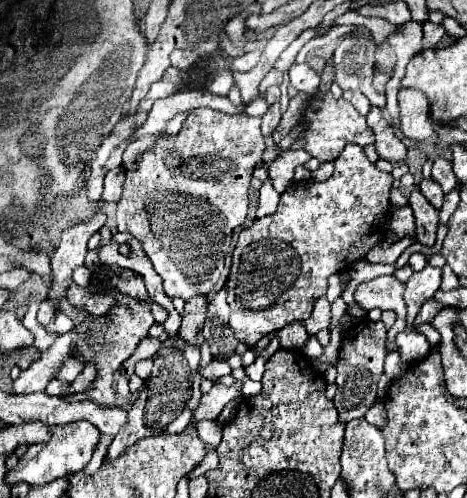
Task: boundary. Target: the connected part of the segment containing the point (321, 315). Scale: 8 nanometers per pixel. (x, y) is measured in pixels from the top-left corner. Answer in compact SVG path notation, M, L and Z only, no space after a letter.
M320 297L314 303L314 311L308 321L304 321L304 329L310 335L316 335L320 329L328 329L330 325L330 301L326 297Z

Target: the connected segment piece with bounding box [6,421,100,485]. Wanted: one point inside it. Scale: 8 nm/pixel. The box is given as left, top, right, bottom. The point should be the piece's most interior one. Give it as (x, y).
(72, 445)

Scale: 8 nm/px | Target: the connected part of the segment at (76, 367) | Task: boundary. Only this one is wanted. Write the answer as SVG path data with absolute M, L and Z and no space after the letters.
M68 359L68 361L64 363L64 367L60 369L60 373L58 373L58 379L72 383L72 381L82 373L84 365L86 365L86 363L78 363L78 361L74 361L74 359Z

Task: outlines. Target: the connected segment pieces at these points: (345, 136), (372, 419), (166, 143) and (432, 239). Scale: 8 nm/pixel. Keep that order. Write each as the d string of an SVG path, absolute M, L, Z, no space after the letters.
M330 91L326 93L326 97L310 101L304 115L306 115L306 123L298 139L304 139L306 141L304 149L320 161L334 161L346 143L358 143L358 145L374 143L374 135L372 129L366 125L366 117L362 117L348 101L334 99Z
M376 403L376 405L368 411L366 421L368 421L370 425L374 425L374 427L382 429L382 427L384 427L384 423L386 423L386 411L384 411L384 405L382 405L382 403Z
M200 107L188 111L176 137L158 139L156 145L138 157L138 169L126 171L124 193L118 201L118 231L134 235L142 243L144 253L162 277L164 291L170 297L182 297L188 301L194 295L210 295L216 289L232 243L232 231L244 223L248 211L248 187L256 167L250 151L258 151L260 163L264 151L260 117L248 117L246 113L224 115L220 111Z
M418 185L410 195L410 207L416 217L416 239L418 243L436 243L438 229L438 211L420 195Z

